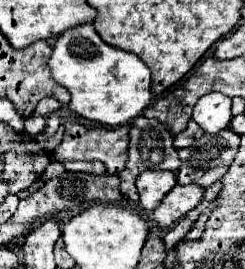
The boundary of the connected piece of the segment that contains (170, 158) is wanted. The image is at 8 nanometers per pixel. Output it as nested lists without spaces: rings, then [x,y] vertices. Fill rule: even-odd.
[[[137,116],[131,122],[131,146],[129,146],[129,158],[125,170],[119,174],[121,178],[121,194],[133,202],[137,202],[137,188],[135,188],[135,178],[143,170],[177,170],[181,166],[181,160],[177,156],[177,150],[173,146],[173,134],[159,122],[159,120],[149,120],[145,116]]]

